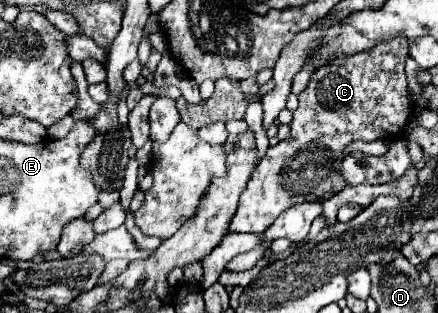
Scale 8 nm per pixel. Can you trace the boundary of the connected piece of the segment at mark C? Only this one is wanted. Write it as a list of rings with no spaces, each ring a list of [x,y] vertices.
[[[392,38],[388,42],[376,44],[372,50],[364,50],[352,56],[340,56],[328,66],[320,66],[306,90],[298,96],[300,104],[294,110],[294,118],[290,122],[290,136],[280,140],[276,146],[270,146],[266,152],[268,160],[260,160],[256,166],[248,188],[240,198],[238,212],[230,222],[232,232],[264,232],[280,212],[288,210],[288,206],[302,204],[302,202],[318,202],[328,200],[330,196],[338,194],[346,180],[342,176],[342,162],[344,162],[344,148],[354,140],[374,142],[380,138],[398,138],[406,132],[408,120],[412,116],[412,96],[406,86],[404,62],[408,58],[408,40],[406,38]]]

